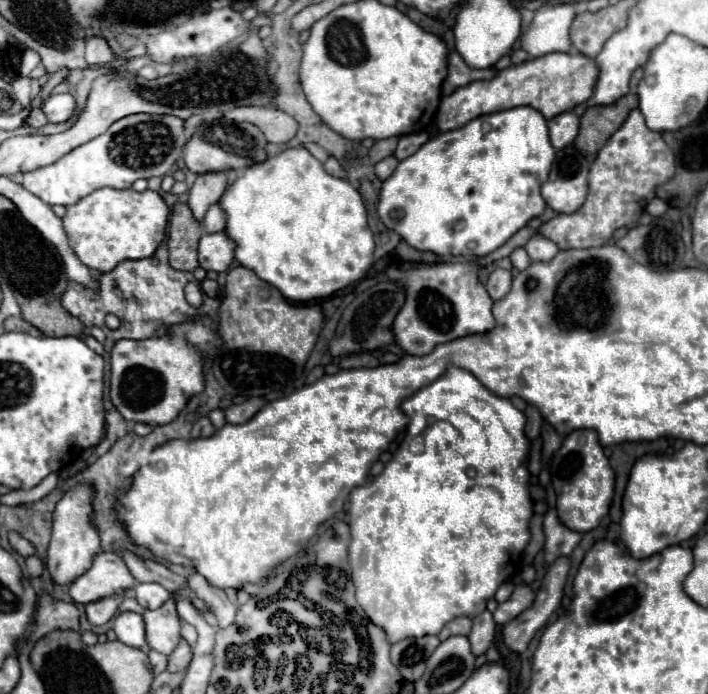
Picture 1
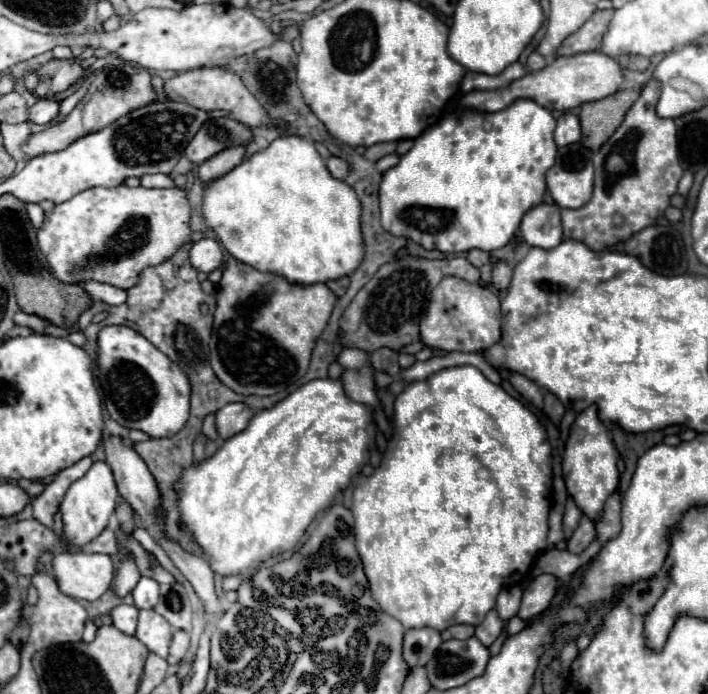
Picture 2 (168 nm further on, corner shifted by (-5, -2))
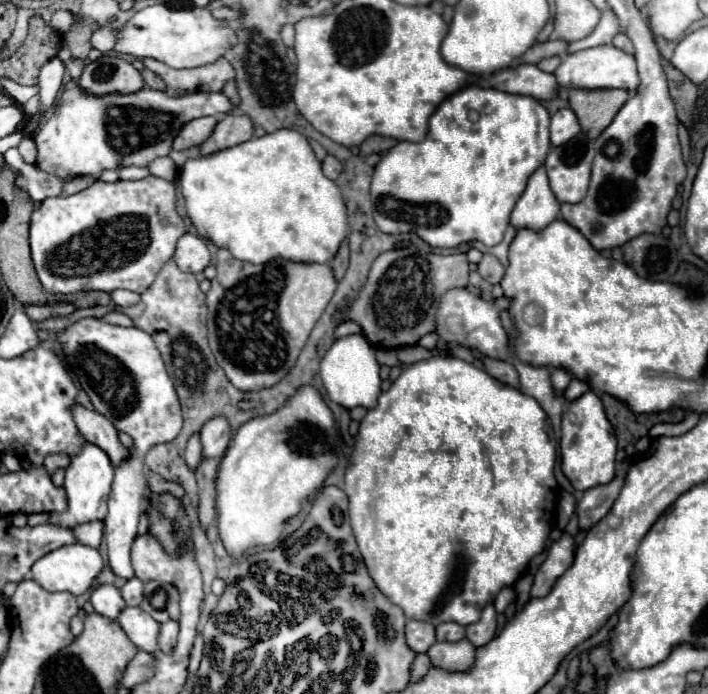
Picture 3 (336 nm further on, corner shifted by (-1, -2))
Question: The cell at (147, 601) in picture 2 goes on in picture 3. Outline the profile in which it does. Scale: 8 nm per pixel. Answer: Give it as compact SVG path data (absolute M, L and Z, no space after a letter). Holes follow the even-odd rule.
M137 577L129 579L123 587L121 587L121 595L125 599L127 605L139 605L141 597L143 597L143 581L139 581Z

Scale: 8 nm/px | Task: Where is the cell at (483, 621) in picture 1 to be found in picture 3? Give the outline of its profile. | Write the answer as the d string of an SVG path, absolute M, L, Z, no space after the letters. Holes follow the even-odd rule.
M493 603L485 605L483 611L481 611L481 619L477 623L473 623L473 625L467 625L465 631L467 631L467 639L475 647L487 645L497 633L497 611L495 611Z

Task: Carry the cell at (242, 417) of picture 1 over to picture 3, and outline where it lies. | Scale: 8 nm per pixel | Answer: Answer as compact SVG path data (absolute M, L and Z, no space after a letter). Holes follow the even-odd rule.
M215 417L213 421L207 421L199 435L203 445L203 457L213 457L213 459L223 457L231 441L231 429L229 425L225 425L223 417Z

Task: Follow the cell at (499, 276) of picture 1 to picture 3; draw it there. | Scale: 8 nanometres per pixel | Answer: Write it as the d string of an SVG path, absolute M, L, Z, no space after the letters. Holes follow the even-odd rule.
M485 253L483 259L479 261L479 273L481 273L481 277L483 277L485 281L489 281L489 283L495 285L495 283L499 283L501 277L505 275L505 267L497 261L497 257Z

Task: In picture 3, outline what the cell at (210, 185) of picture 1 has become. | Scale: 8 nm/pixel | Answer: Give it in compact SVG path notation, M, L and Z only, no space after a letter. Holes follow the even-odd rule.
M227 113L213 129L211 137L201 145L201 153L215 153L217 149L227 149L229 145L237 145L241 141L249 141L253 137L253 123L247 115L243 113Z

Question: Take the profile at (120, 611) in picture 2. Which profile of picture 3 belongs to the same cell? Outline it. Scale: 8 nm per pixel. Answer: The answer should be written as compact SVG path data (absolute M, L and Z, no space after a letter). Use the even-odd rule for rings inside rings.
M97 585L91 593L91 605L95 607L97 613L117 619L117 613L125 607L125 601L121 601L121 593L115 585Z

